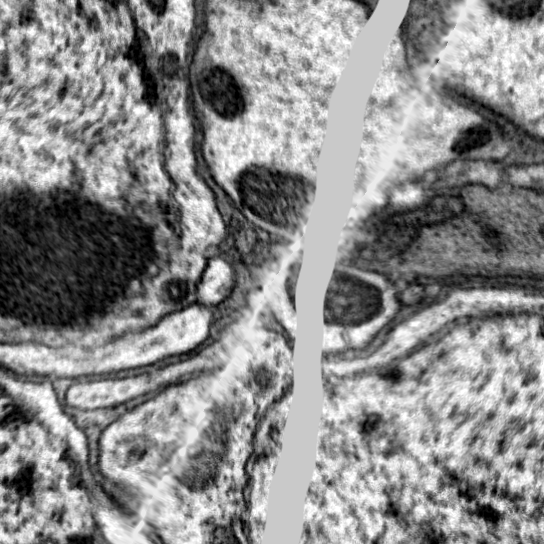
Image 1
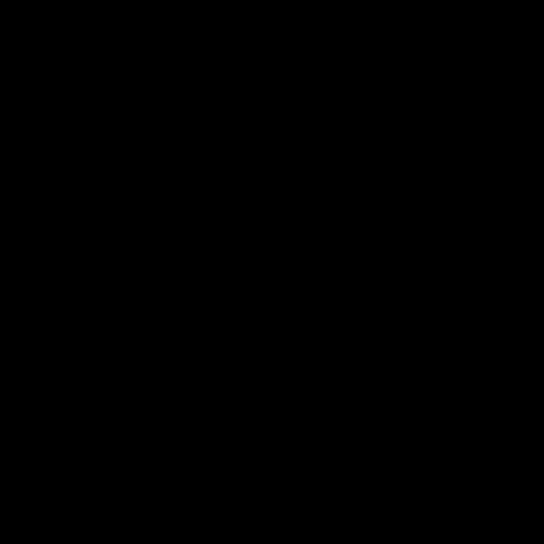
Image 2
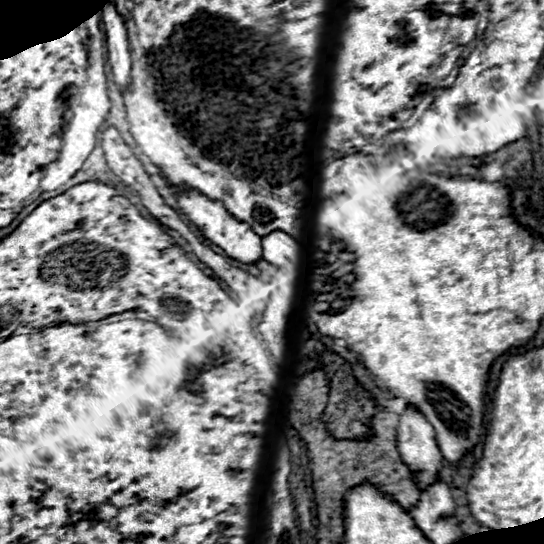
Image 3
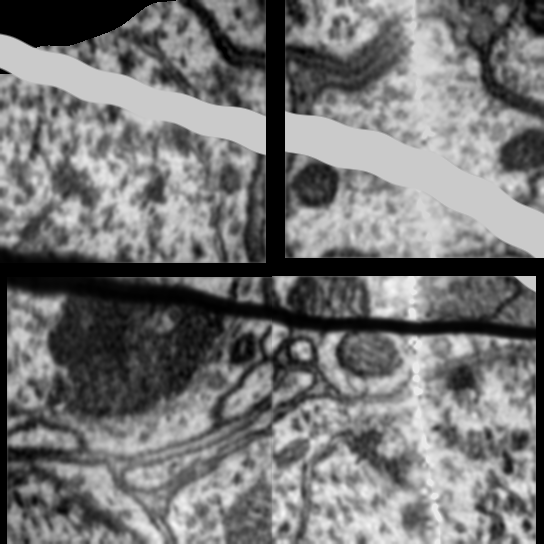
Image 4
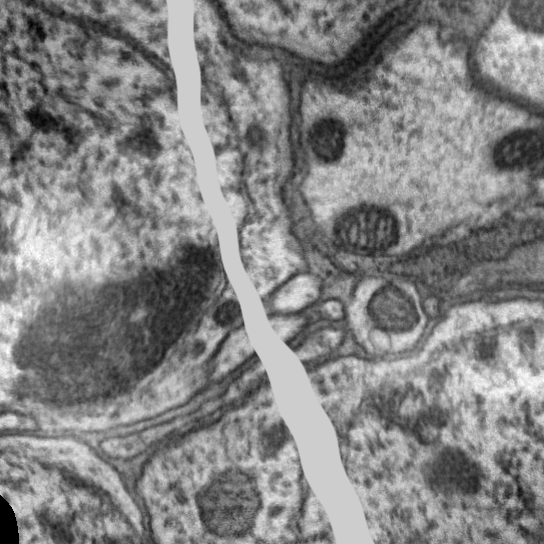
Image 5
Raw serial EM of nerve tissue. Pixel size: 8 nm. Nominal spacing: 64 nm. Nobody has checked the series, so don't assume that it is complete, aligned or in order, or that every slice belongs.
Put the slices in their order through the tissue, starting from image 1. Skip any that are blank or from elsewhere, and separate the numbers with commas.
1, 3, 4, 5

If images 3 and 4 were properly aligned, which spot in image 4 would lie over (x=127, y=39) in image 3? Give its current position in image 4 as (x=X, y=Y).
(x=54, y=423)

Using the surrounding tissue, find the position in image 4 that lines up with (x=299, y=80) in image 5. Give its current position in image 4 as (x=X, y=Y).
(x=314, y=91)

